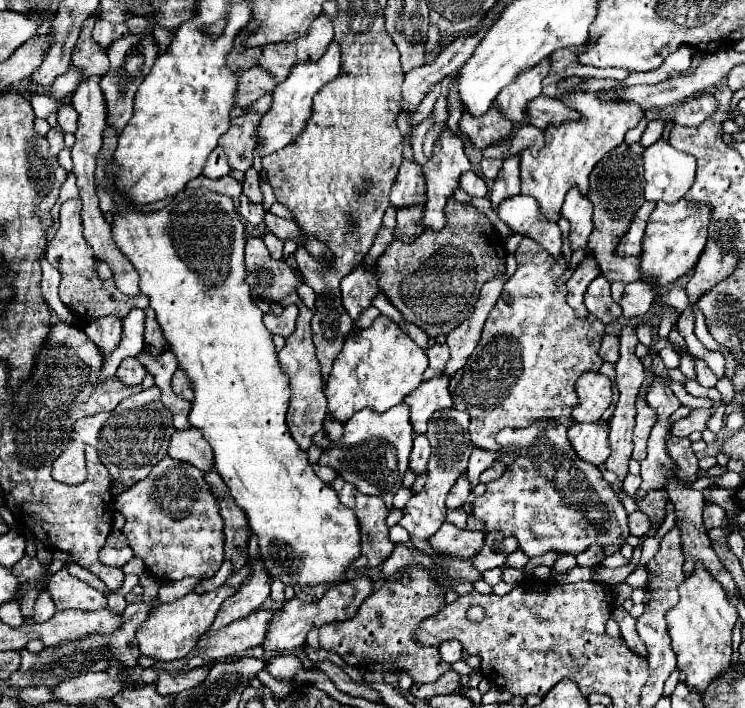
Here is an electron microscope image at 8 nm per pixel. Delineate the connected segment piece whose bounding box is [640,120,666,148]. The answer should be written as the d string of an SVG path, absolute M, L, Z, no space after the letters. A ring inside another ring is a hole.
M652 120L652 122L648 122L648 128L646 128L646 132L642 134L640 144L642 144L644 148L648 148L652 142L656 142L656 140L662 136L664 124L666 124L666 120Z

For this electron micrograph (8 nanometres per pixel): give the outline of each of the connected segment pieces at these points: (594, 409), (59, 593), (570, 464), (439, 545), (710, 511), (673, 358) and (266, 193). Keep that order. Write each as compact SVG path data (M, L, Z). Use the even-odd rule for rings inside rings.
M588 370L578 378L576 394L580 402L572 408L572 420L596 422L612 402L610 378L600 372Z
M60 568L48 580L48 592L58 610L78 608L78 610L100 610L106 608L106 596L88 586L86 582L74 578L68 568Z
M536 420L526 428L506 428L496 436L500 444L498 454L518 452L518 458L512 464L506 464L506 470L500 478L486 484L486 492L474 502L474 516L484 522L484 534L500 530L506 536L518 540L518 548L528 556L536 558L546 552L562 552L562 554L580 554L588 546L622 546L626 542L628 532L628 514L614 494L610 484L602 478L602 472L596 464L584 462L574 446L568 440L568 428L554 420Z
M444 522L438 532L428 540L430 548L436 554L450 556L450 558L468 558L484 546L484 534L472 530L460 530L450 522Z
M712 503L704 508L704 526L707 530L726 524L725 511L719 505Z
M671 347L663 348L659 354L667 368L674 369L679 367L679 356Z
M260 183L261 192L263 195L262 205L264 210L267 212L273 203L276 202L276 198L274 196L273 188L270 183Z

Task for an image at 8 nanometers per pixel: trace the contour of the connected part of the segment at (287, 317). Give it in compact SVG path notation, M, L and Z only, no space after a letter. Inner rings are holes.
M288 306L288 308L284 308L284 312L280 316L274 316L270 312L264 314L264 324L270 330L270 334L280 334L280 336L288 338L294 332L296 316L298 316L296 306Z

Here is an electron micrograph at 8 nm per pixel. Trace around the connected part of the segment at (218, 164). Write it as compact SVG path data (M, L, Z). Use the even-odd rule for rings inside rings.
M218 146L218 148L210 154L210 158L208 158L206 166L204 166L204 176L208 176L208 178L220 178L220 176L228 176L228 174L230 174L230 166L228 166L226 154L224 154L224 150Z

